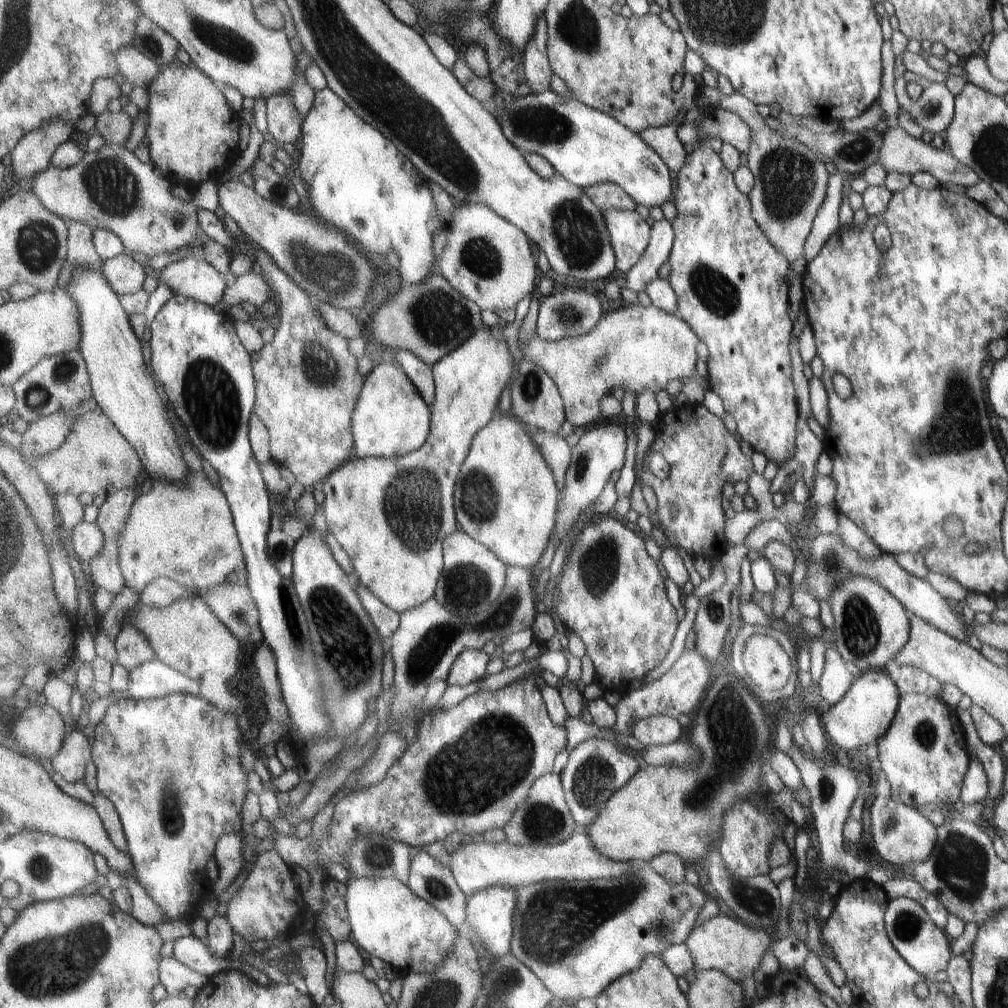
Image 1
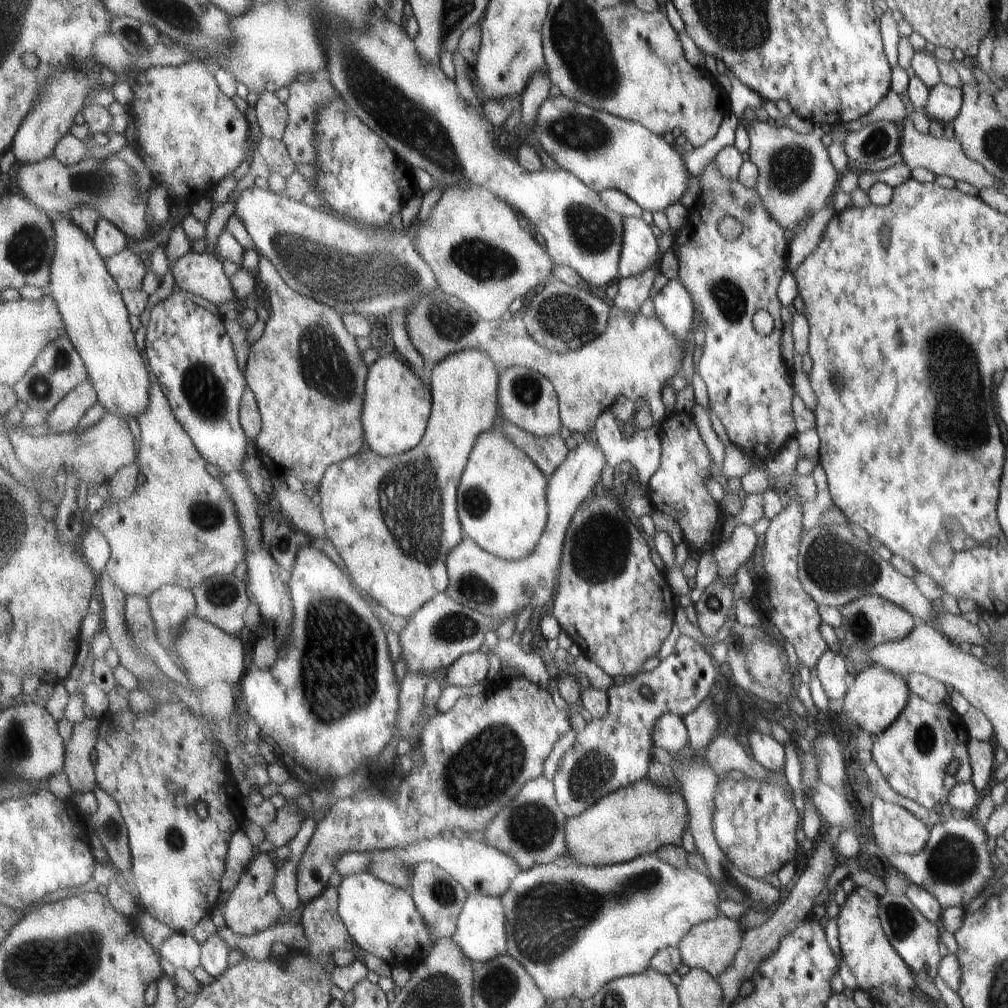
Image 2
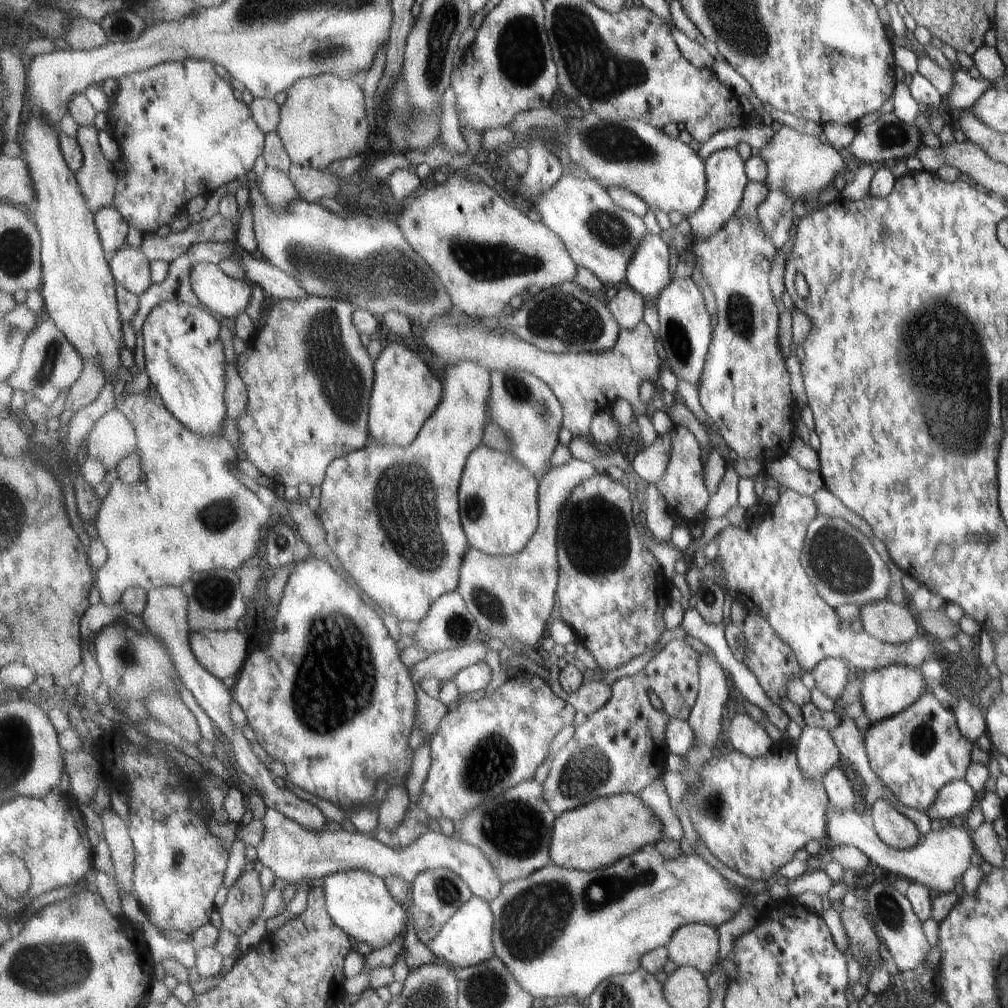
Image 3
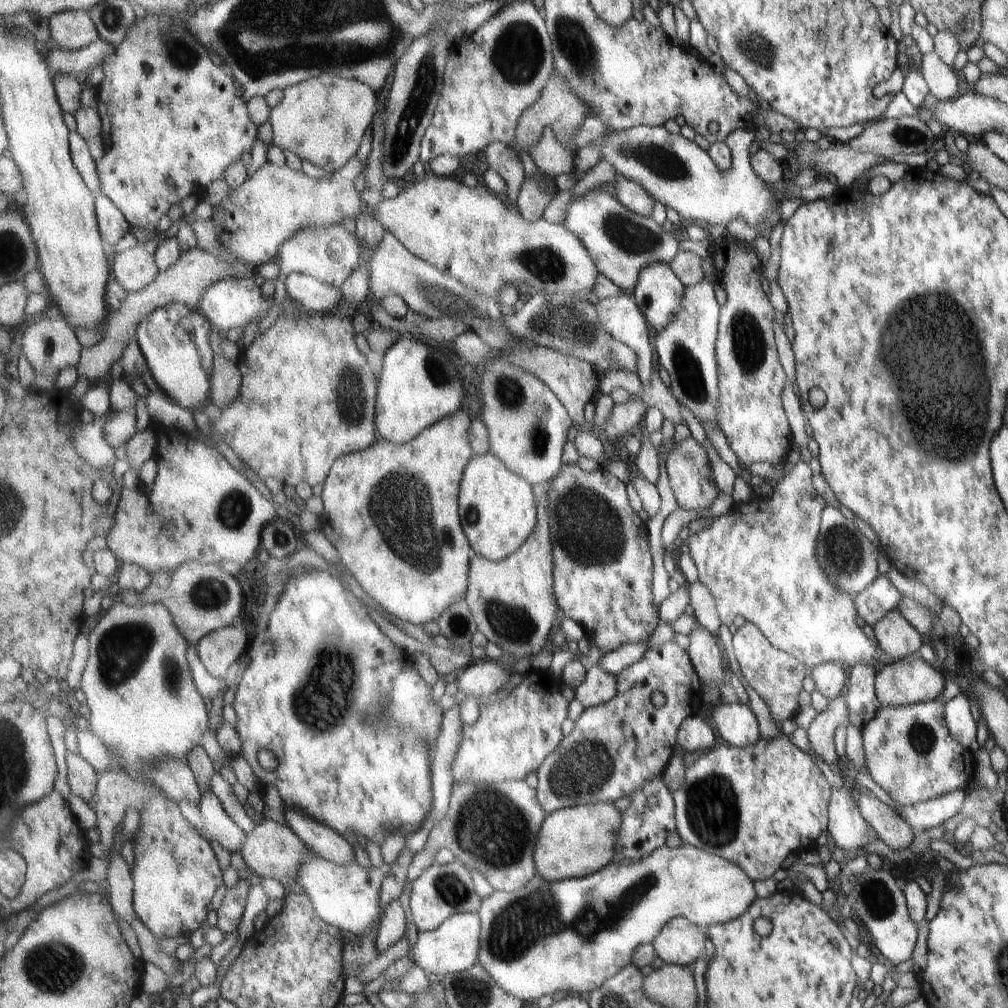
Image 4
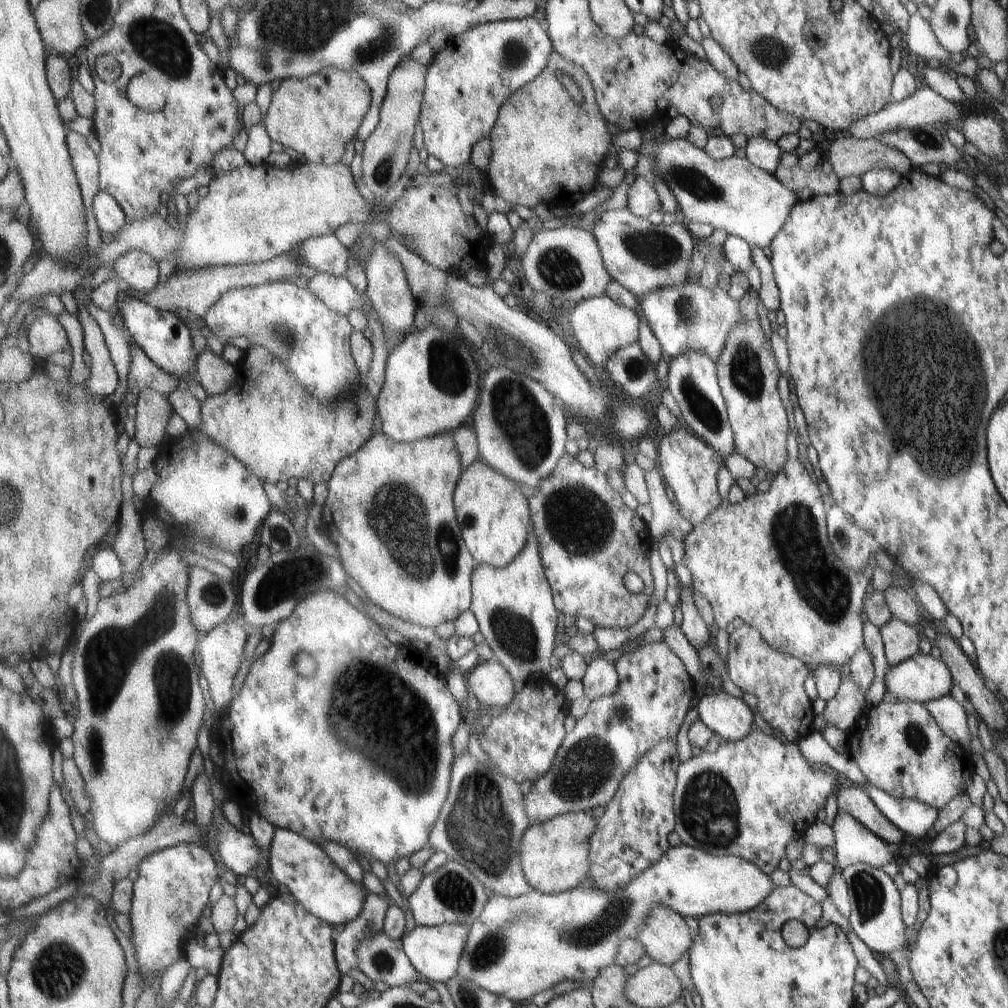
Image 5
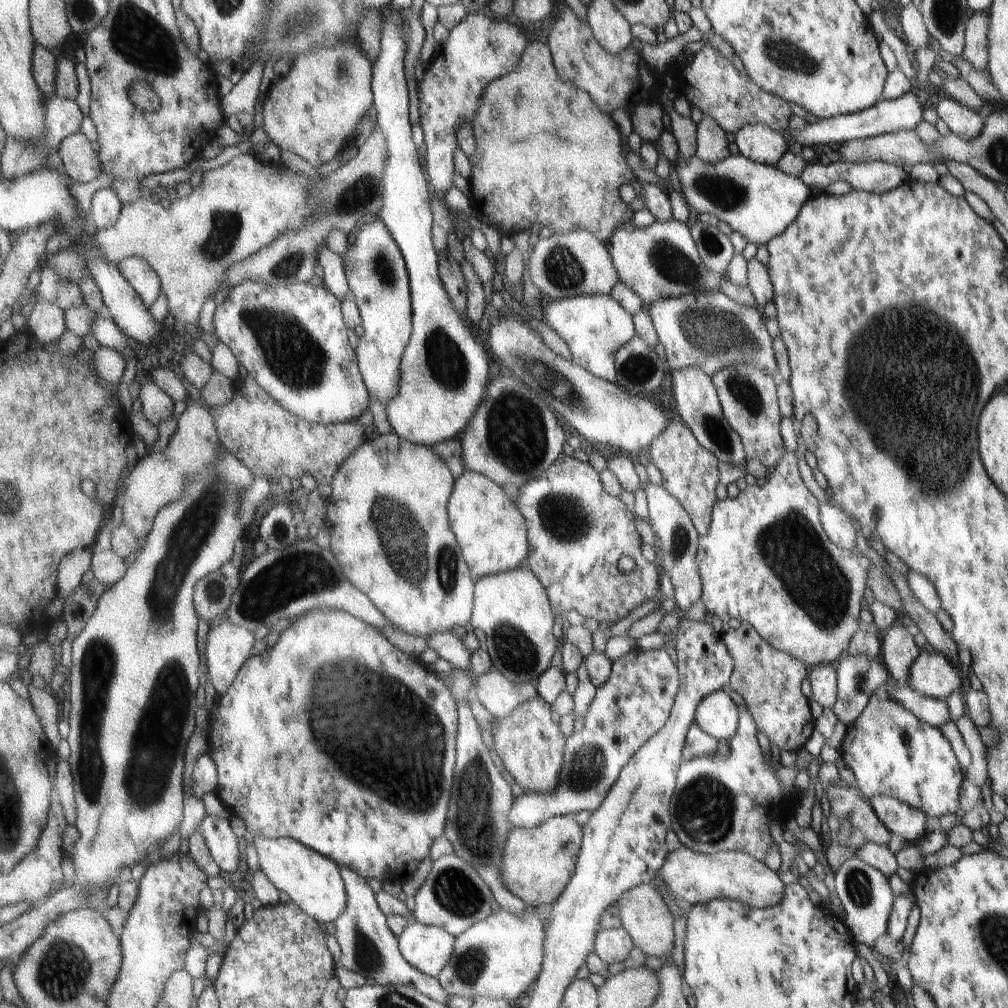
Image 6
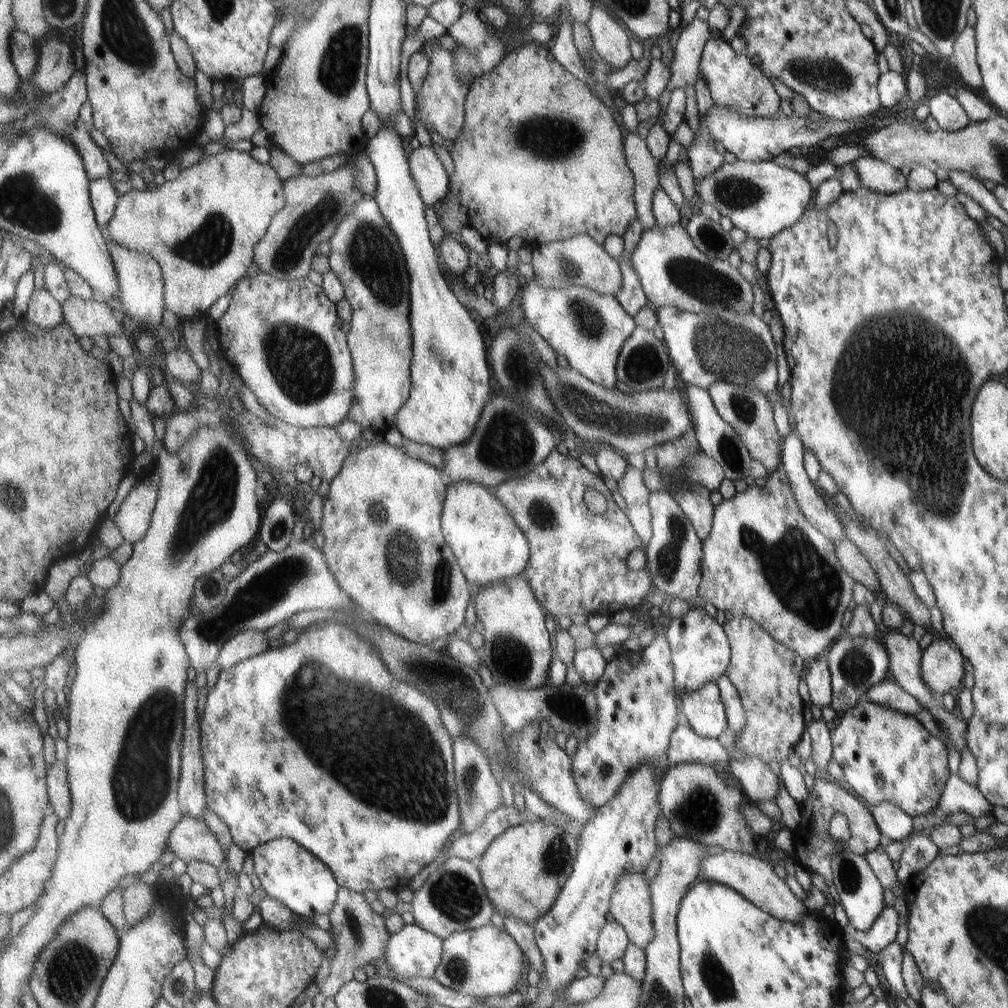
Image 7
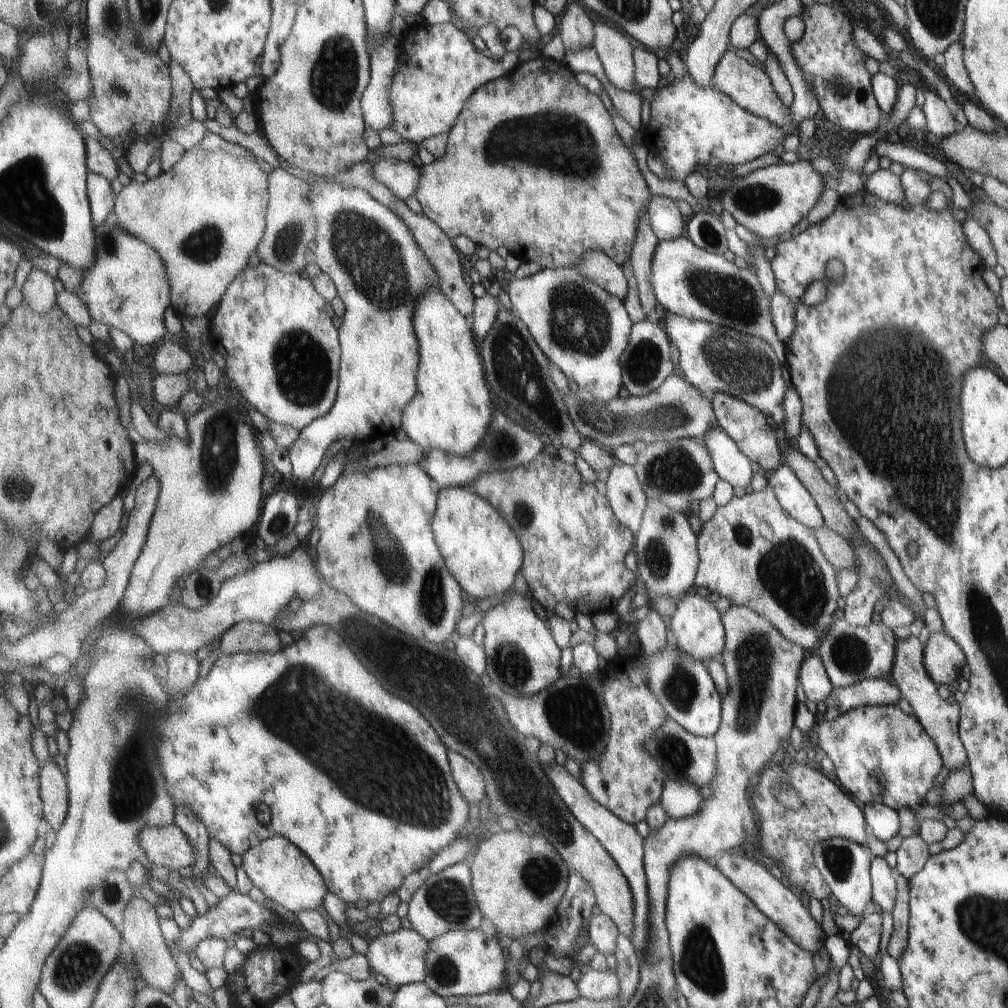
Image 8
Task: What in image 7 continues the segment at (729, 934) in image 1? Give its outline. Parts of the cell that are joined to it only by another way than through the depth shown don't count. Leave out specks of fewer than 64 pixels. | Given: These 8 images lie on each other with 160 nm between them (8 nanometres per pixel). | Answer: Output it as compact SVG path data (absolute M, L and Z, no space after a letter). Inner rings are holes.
M625 873L617 881L612 916L627 931L631 943L645 949L656 937L650 883L639 873Z

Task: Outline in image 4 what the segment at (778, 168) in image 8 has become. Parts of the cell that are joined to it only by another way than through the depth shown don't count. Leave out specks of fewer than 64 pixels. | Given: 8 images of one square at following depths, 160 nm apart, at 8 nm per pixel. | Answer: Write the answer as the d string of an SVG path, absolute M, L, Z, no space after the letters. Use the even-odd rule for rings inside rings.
M639 125L625 130L609 129L610 131L591 144L599 146L599 160L609 161L615 167L619 177L637 181L653 198L662 202L666 207L674 208L684 219L695 220L699 225L725 226L733 217L740 216L750 225L771 225L773 226L780 219L779 211L774 208L772 192L769 185L765 184L753 172L750 165L751 157L748 153L748 145L755 138L755 130L735 129L726 134L725 144L730 150L732 167L727 174L720 171L720 168L713 162L709 153L701 148L694 140L689 141L682 135L671 134L664 125L652 127L651 125Z

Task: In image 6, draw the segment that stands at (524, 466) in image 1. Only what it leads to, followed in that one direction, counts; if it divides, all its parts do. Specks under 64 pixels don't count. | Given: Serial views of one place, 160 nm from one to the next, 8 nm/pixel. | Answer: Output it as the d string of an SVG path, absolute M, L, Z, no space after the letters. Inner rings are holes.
M465 471L456 479L448 509L452 529L477 580L527 563L531 551L528 521L496 481L475 471Z

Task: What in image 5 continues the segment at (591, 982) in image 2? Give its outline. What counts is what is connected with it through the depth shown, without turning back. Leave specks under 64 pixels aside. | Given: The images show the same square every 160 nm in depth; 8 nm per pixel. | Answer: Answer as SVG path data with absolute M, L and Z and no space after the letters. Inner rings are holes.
M677 842L665 851L657 864L644 870L628 885L613 890L600 887L597 881L587 880L579 887L557 894L548 895L533 888L526 895L514 899L491 894L482 915L470 926L458 975L523 1006L531 1003L535 994L552 989L563 980L571 980L576 985L588 980L594 982L601 969L615 964L621 940L637 939L642 929L650 923L657 907L669 907L681 916L695 920L714 914L741 914L763 903L772 888L773 884L765 873L741 857L718 857Z

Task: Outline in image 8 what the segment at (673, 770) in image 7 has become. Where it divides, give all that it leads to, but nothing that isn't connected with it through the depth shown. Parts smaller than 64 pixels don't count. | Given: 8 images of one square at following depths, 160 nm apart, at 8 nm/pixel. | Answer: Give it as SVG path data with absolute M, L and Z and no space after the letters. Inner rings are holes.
M666 779L660 804L669 814L670 819L687 818L697 814L705 799L701 796L700 788L689 780L675 781Z

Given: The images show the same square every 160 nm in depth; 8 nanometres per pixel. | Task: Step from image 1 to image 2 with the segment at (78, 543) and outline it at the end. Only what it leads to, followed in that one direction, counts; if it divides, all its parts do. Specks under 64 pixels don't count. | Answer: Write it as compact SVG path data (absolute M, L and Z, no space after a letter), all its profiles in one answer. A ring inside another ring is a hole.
M91 524L81 533L81 544L81 552L90 568L97 575L105 573L112 555L111 545L105 535Z

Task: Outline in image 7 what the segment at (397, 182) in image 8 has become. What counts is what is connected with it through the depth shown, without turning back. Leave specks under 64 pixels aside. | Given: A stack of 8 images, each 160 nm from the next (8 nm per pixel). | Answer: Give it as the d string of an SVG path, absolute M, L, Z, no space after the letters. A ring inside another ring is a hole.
M431 143L423 146L412 145L409 155L410 169L421 196L429 207L435 208L449 194L449 173Z

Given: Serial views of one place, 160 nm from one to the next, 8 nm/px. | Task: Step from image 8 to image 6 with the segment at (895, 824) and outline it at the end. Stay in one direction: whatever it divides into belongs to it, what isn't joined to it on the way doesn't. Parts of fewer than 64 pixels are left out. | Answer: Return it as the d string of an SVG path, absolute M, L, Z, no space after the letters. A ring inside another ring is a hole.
M875 795L866 800L875 816L891 834L898 834L911 843L918 842L925 834L925 815L893 797Z

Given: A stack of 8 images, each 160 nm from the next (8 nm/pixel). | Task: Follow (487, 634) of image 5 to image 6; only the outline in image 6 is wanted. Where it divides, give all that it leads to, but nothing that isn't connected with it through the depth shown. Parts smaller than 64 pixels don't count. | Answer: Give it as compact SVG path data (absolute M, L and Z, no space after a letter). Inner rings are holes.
M528 564L476 581L472 625L486 634L491 664L515 684L531 683L553 664L561 640L553 636L555 615L550 596L541 579Z

